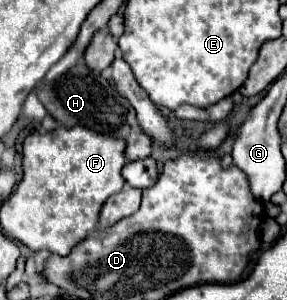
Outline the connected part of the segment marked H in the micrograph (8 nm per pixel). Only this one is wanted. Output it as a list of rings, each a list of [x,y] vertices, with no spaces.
[[[78,64],[74,68],[70,68],[66,74],[62,74],[58,80],[48,82],[46,88],[40,92],[40,100],[44,104],[44,108],[48,110],[48,114],[60,122],[64,128],[72,128],[72,126],[84,126],[90,128],[98,134],[106,134],[112,138],[120,138],[126,142],[126,160],[134,162],[140,158],[148,158],[150,156],[150,138],[146,138],[140,130],[138,130],[138,122],[136,122],[136,114],[134,108],[130,106],[130,102],[126,102],[126,98],[122,98],[116,88],[104,78],[100,78],[100,74],[92,74],[92,70],[86,64]]]

